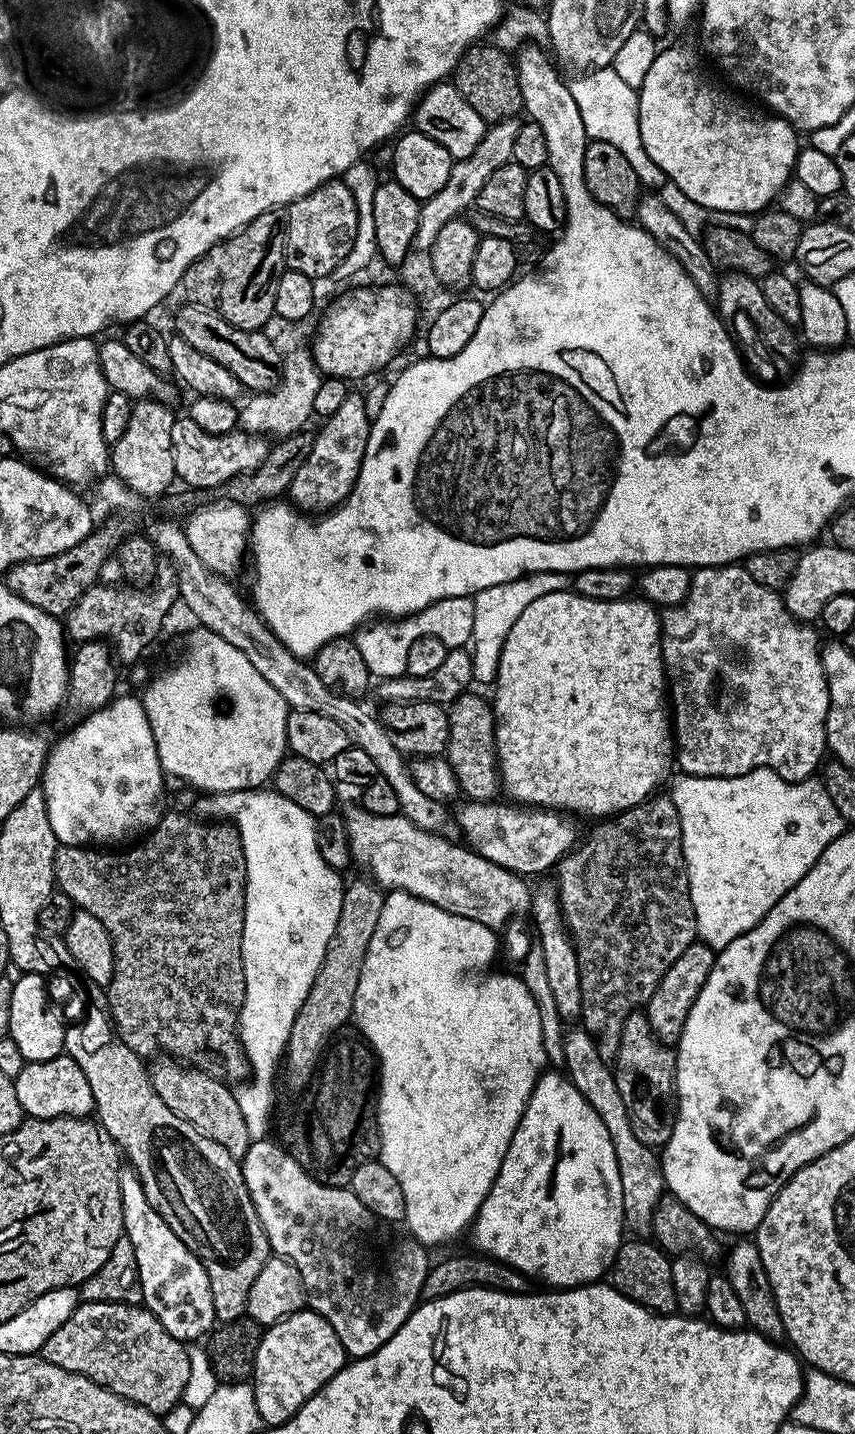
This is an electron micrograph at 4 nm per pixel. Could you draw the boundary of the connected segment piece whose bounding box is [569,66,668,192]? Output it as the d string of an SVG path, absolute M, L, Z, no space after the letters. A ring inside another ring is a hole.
M613 67L597 68L581 73L569 81L569 88L577 103L589 139L609 142L617 146L634 167L641 185L658 192L667 182L667 176L642 146L640 130L639 93L616 72Z

